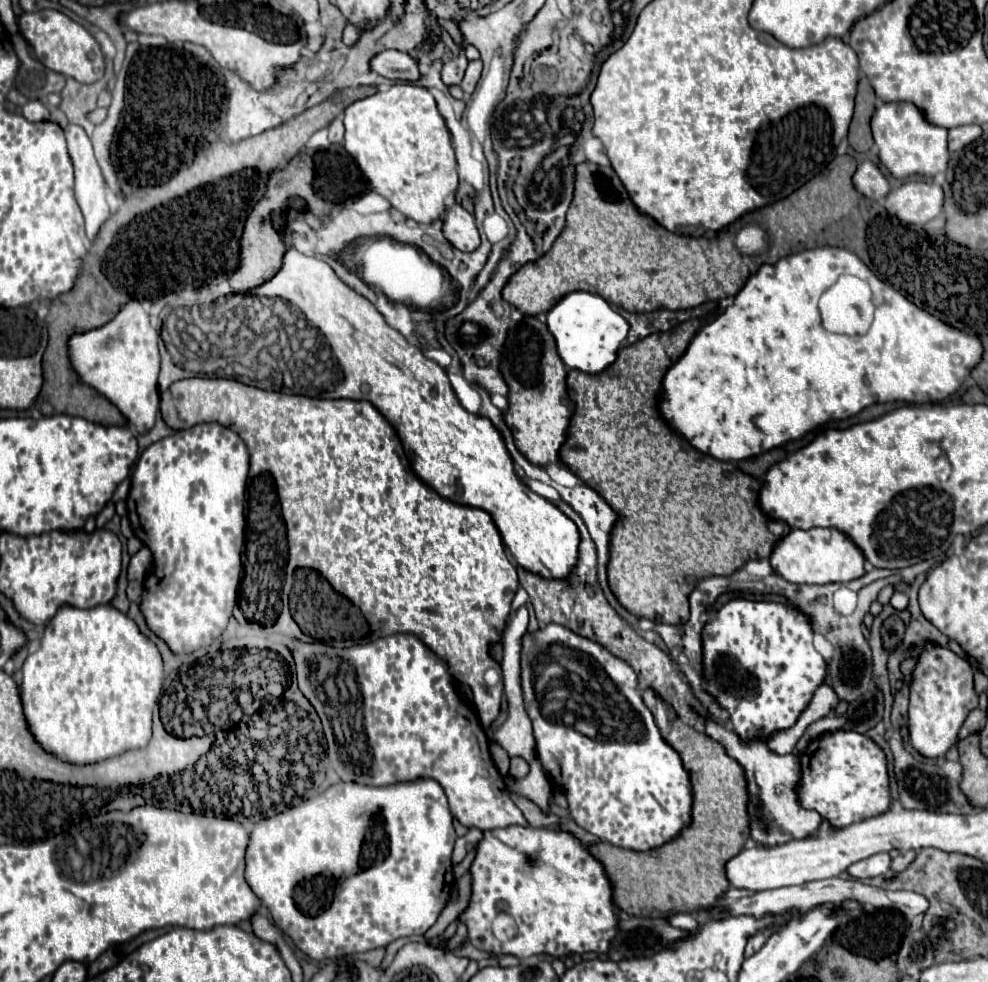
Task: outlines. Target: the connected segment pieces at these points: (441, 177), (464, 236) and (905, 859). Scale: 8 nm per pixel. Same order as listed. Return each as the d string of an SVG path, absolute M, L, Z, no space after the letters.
M394 84L388 90L356 100L344 110L344 128L344 148L356 160L374 192L384 196L396 212L414 222L430 224L440 218L444 212L444 200L458 188L458 174L448 128L426 88L416 84Z
M450 202L446 206L442 234L452 246L456 246L462 252L472 252L480 246L480 236L478 236L478 230L476 230L474 216L468 214L456 202Z
M914 850L904 852L904 854L898 854L898 856L892 860L892 870L894 870L894 872L902 872L914 858L916 858L916 852L914 852Z

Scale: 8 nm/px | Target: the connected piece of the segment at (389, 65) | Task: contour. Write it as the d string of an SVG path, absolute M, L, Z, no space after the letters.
M384 50L370 60L370 70L392 78L392 80L406 80L414 82L420 78L420 70L416 66L416 60L400 50Z

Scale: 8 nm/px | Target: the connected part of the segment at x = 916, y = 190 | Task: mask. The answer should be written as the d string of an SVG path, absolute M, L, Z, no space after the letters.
M906 182L900 188L890 190L884 198L886 212L904 224L926 224L942 214L942 204L942 188L930 182Z

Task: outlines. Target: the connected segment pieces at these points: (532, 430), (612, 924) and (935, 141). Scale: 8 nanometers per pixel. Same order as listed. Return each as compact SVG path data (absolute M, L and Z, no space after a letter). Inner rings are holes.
M524 316L522 322L510 326L508 340L504 342L504 352L502 352L502 360L500 360L500 374L504 376L504 380L508 384L508 410L504 414L504 422L512 430L516 448L532 464L538 464L538 466L560 464L558 450L566 438L568 420L572 416L574 404L570 402L570 398L566 394L566 370L556 352L556 342L552 340L552 334L548 332L546 324L540 318Z
M508 826L486 830L482 840L476 844L476 856L470 864L472 876L472 896L466 910L460 914L460 922L468 928L468 938L478 950L490 954L512 954L518 958L528 958L532 954L584 954L584 952L608 952L612 936L618 932L618 918L612 904L612 890L602 864L588 852L588 848L568 832L554 832L546 828L524 828ZM498 912L510 914L518 924L518 934L508 942L498 942L492 934L492 920Z
M890 102L878 106L872 116L872 134L880 150L878 158L894 178L908 178L912 174L932 178L938 172L944 172L948 166L948 130L932 126L924 118L924 114L910 102Z

